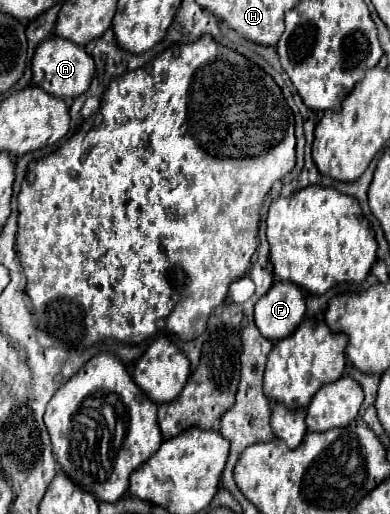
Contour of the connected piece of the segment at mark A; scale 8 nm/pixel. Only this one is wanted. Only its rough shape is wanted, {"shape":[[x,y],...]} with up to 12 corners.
{"shape":[[52,35],[36,47],[32,83],[60,99],[88,91],[94,61]]}

